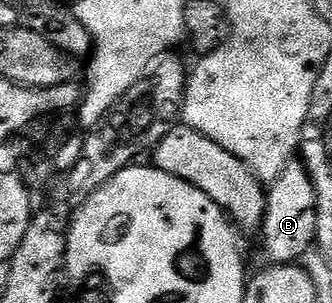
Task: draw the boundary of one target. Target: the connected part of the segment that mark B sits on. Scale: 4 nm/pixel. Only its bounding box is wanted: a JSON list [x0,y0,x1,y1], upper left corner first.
[264,159,316,265]

